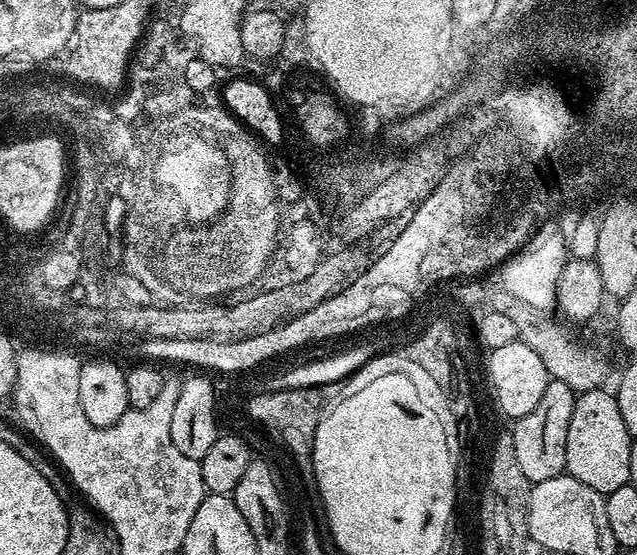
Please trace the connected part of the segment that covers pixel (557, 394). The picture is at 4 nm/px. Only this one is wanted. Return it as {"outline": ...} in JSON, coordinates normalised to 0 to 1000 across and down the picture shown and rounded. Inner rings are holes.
{"outline":[[[865,683],[848,712],[848,726],[829,741],[829,748],[812,753],[802,771],[804,805],[812,834],[832,870],[879,859],[889,852],[889,807],[892,805],[892,762],[898,757],[898,733],[904,710],[892,690]]]}

